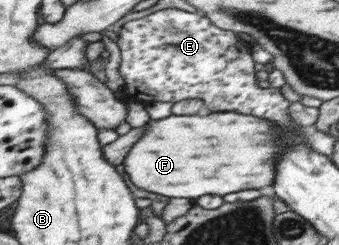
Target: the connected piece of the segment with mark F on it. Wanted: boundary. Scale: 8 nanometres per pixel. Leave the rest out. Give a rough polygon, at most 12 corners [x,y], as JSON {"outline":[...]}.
{"outline":[[150,120],[124,170],[168,198],[274,182],[269,120]]}

